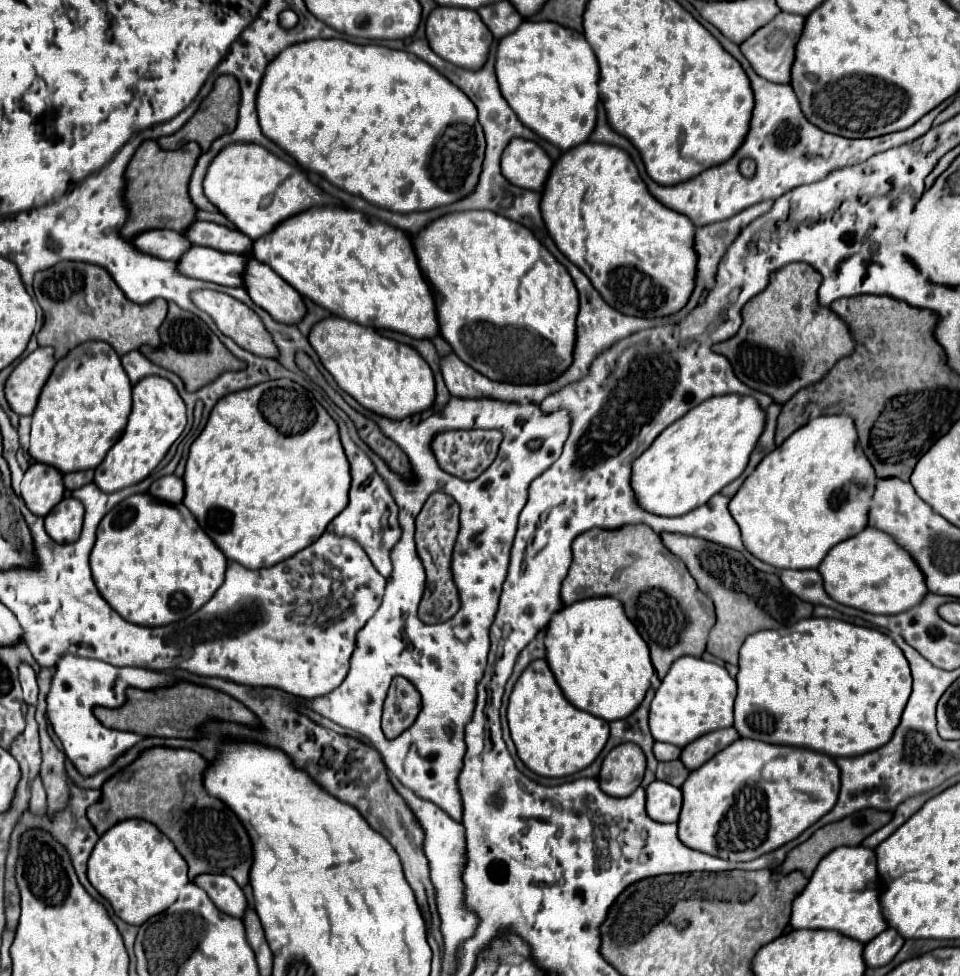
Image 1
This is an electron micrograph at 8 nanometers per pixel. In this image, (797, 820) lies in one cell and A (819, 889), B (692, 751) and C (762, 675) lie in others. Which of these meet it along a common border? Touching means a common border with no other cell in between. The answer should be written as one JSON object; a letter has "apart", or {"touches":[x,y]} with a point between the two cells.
{"A":"apart","B":{"touches":[714,755]},"C":{"touches":[788,745]}}

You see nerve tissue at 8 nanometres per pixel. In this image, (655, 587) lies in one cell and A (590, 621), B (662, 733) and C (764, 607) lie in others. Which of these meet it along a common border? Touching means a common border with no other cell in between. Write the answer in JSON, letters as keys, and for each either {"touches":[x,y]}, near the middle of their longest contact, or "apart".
{"A":{"touches":[636,629]},"B":{"touches":[676,660]},"C":{"touches":[697,585]}}

